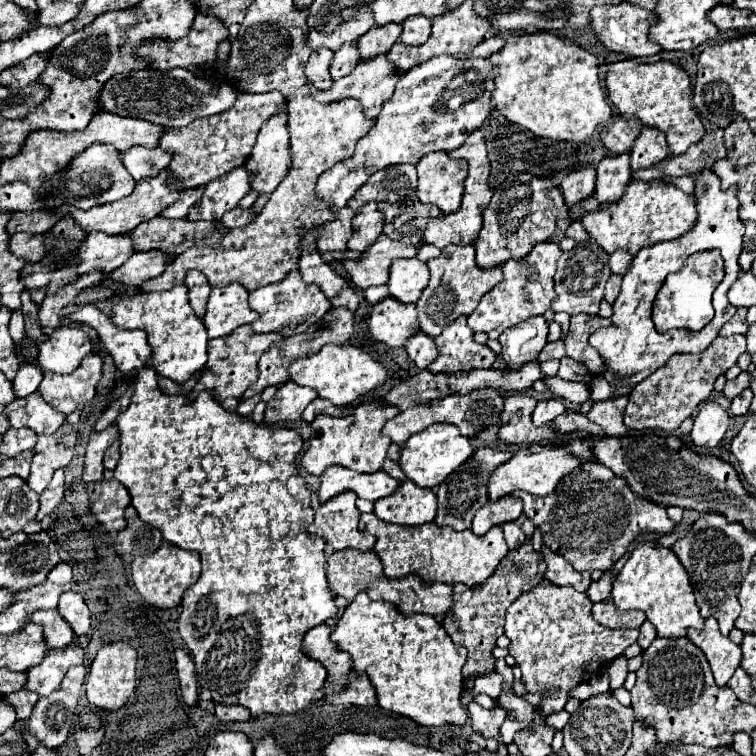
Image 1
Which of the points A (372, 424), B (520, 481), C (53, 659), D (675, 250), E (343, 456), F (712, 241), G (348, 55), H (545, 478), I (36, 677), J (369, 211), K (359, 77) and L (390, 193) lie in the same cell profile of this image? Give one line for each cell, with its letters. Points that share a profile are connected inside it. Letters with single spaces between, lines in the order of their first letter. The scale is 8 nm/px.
A E
B H
C I
D F
G
J
K
L

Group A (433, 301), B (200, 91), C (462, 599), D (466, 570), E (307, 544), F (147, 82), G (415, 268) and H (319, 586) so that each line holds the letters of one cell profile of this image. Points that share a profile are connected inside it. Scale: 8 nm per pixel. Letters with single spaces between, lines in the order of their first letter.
A
B F
C
D
E H
G

